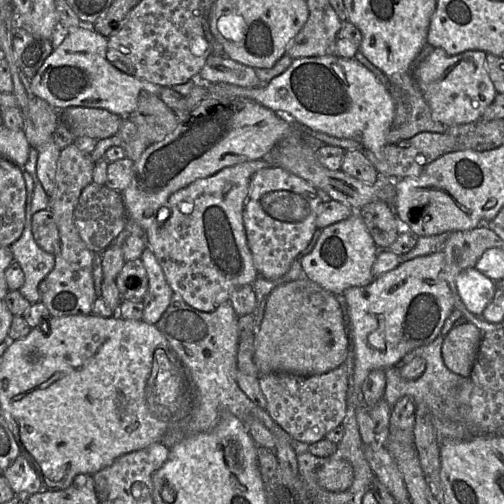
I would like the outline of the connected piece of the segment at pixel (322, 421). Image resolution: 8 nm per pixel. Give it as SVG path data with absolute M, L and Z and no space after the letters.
M345 362L338 368L320 375L300 376L281 372L260 375L258 380L267 402L267 412L292 438L310 445L326 439L331 430L342 425L347 412L348 394L348 371Z

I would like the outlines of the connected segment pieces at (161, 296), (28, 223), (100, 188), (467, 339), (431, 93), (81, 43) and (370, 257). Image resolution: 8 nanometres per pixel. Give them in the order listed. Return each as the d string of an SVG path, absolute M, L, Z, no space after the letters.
M148 246L144 248L140 260L148 275L148 290L143 299L144 311L141 320L155 325L169 306L174 292L168 285L158 260Z
M23 167L20 170L26 186L25 224L20 238L10 245L10 250L24 273L24 283L19 292L27 301L35 304L42 299L39 284L53 270L55 256L42 250L33 238L31 204L34 183Z
M94 182L89 183L82 190L73 216L79 236L94 253L102 253L110 246L116 236L125 228L128 220L122 193Z
M469 321L452 327L442 343L441 351L445 365L456 374L469 377L482 336L482 331Z
M434 48L414 69L413 78L430 108L434 121L446 127L476 122L497 94L486 67L487 54L468 50L448 55L441 48Z
M77 27L68 28L63 42L54 48L33 78L32 92L56 110L69 106L102 108L119 116L131 115L142 99L159 95L162 86L128 75L107 59L108 37L95 30Z
M354 211L350 218L322 229L312 252L301 259L301 267L305 278L337 296L350 287L367 286L373 281L371 269L377 253L360 212Z

